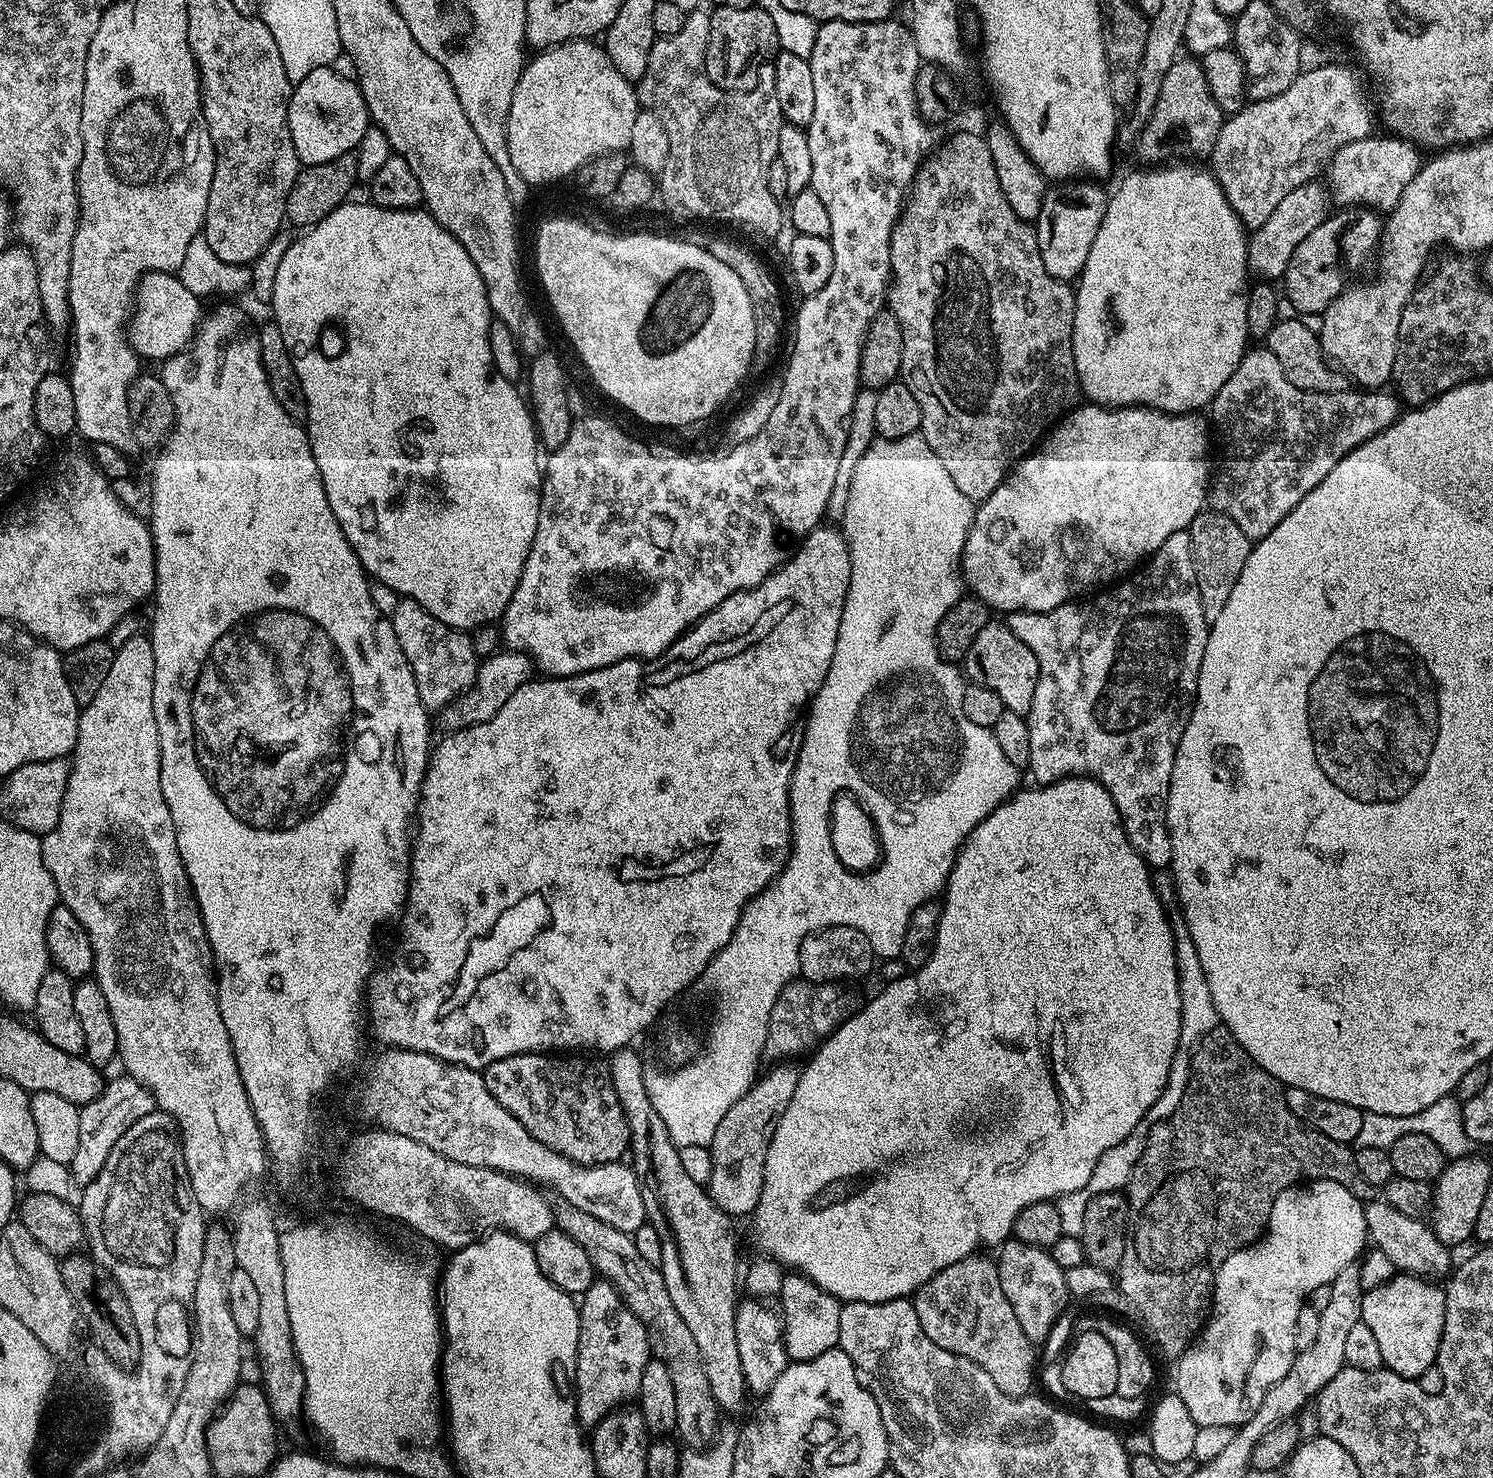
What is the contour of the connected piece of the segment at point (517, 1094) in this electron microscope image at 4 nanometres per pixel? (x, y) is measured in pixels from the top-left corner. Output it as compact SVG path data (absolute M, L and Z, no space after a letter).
M523 1052L510 1058L498 1058L482 1075L486 1090L530 1130L538 1142L542 1142L558 1154L565 1156L576 1164L614 1164L620 1156L629 1151L630 1130L626 1114L614 1094L612 1079L608 1076L607 1067L592 1060L583 1060L580 1054L545 1054L543 1052Z

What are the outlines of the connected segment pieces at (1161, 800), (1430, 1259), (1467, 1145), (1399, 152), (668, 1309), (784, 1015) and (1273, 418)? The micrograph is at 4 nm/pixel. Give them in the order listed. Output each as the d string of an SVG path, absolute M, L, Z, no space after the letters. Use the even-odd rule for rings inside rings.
M1187 530L1170 534L1143 567L1107 590L1049 612L1009 612L1006 623L1014 638L1026 642L1034 650L1034 658L1038 658L1040 677L1026 717L1030 730L1028 768L1036 779L1033 781L1040 786L1068 776L1088 776L1098 781L1114 798L1126 838L1134 850L1138 850L1149 869L1167 869L1172 863L1166 822L1170 774L1182 730L1186 730L1192 703L1196 701L1198 674L1210 627L1202 614L1190 534Z
M1383 1199L1369 1201L1365 1205L1364 1213L1368 1235L1371 1243L1382 1250L1386 1258L1392 1261L1397 1271L1421 1275L1427 1279L1440 1280L1442 1276L1447 1277L1451 1271L1449 1247L1442 1243L1434 1234L1431 1225L1423 1219L1399 1213Z
M1453 1095L1443 1096L1425 1110L1412 1115L1386 1115L1365 1112L1362 1129L1356 1137L1355 1149L1390 1149L1394 1142L1402 1138L1402 1134L1424 1134L1437 1143L1447 1159L1469 1155L1474 1148L1473 1140L1466 1134L1463 1105Z
M1373 134L1342 146L1328 161L1326 187L1331 199L1340 206L1363 206L1373 210L1391 210L1402 198L1402 190L1410 186L1410 178L1418 174L1422 156L1407 140L1391 134Z
M563 1202L557 1203L554 1208L554 1224L561 1232L570 1234L570 1238L574 1238L574 1242L578 1242L578 1246L582 1246L582 1250L586 1250L586 1255L590 1258L597 1273L615 1286L618 1294L626 1302L626 1306L638 1318L638 1322L642 1322L642 1326L646 1326L648 1345L652 1347L652 1356L666 1366L674 1385L674 1398L678 1409L675 1435L678 1437L679 1443L688 1450L707 1448L715 1440L716 1433L721 1427L722 1409L714 1402L714 1394L710 1394L710 1382L706 1378L706 1369L702 1367L702 1353L698 1350L698 1345L694 1343L694 1337L690 1335L690 1329L686 1327L686 1322L682 1322L678 1310L674 1310L674 1302L670 1302L670 1294L666 1291L666 1282L662 1278L659 1267L646 1262L646 1258L642 1258L642 1254L638 1254L638 1246L634 1246L629 1233L614 1230L614 1226L599 1221L592 1214L586 1214L584 1210L578 1210Z
M803 978L789 982L782 994L778 994L774 1010L770 1012L764 1056L772 1062L796 1058L792 1056L815 1049L839 1024L844 1023L850 1008L840 1004L840 996L836 990L831 984L814 984Z
M1256 346L1245 352L1242 362L1238 362L1238 370L1234 370L1234 374L1230 374L1230 378L1226 378L1226 386L1222 386L1222 390L1218 390L1218 394L1213 398L1210 405L1210 413L1212 412L1212 416L1210 415L1211 427L1214 432L1216 428L1221 442L1224 443L1224 453L1220 456L1220 469L1217 472L1215 469L1214 479L1208 489L1207 499L1210 501L1211 507L1215 511L1226 514L1226 518L1233 520L1242 530L1242 534L1246 534L1249 540L1255 542L1266 538L1266 534L1270 534L1270 530L1274 530L1274 526L1278 526L1278 522L1282 522L1282 518L1286 518L1286 514L1290 514L1290 510L1294 510L1294 506L1298 506L1298 502L1302 502L1302 498L1306 498L1306 494L1310 494L1310 490L1314 490L1314 486L1318 486L1318 482L1322 482L1322 478L1326 478L1326 474L1330 474L1330 470L1334 470L1334 466L1338 466L1338 462L1343 456L1350 454L1358 446L1362 446L1362 442L1366 442L1382 430L1386 430L1402 414L1401 401L1391 391L1352 391L1356 392L1351 392L1351 390L1307 392L1298 386L1294 386L1294 382L1290 382L1290 378L1286 378L1286 373L1282 371L1282 365L1278 363L1278 358L1274 358L1274 354L1270 354L1267 346Z

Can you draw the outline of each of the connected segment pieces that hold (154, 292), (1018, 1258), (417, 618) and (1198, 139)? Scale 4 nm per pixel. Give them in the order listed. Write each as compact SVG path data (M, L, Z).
M146 272L136 285L134 315L127 325L128 340L137 356L145 361L163 362L183 352L196 336L200 326L201 297L182 286L179 275L171 272Z
M1015 1238L1005 1240L999 1252L1000 1256L995 1257L998 1282L1002 1282L1002 1290L1006 1293L1006 1299L1014 1309L1026 1338L1030 1338L1033 1346L1040 1346L1055 1330L1064 1307L1070 1303L1068 1283L1064 1277L1065 1269L1054 1262L1049 1249L1030 1246Z
M403 598L390 619L398 638L398 646L402 646L402 654L406 654L410 670L414 670L414 682L418 682L418 698L422 698L422 706L429 713L440 713L450 702L467 692L476 680L478 657L474 652L471 635L467 631L438 622L438 618L418 606L418 602Z
M1177 58L1170 70L1166 70L1166 78L1162 78L1162 90L1158 90L1158 102L1154 102L1154 110L1136 140L1135 155L1140 155L1145 165L1167 165L1183 157L1180 156L1183 152L1208 158L1214 150L1214 142L1218 142L1226 113L1218 106L1218 102L1214 102L1210 86L1206 86L1206 74L1200 60L1187 59Z

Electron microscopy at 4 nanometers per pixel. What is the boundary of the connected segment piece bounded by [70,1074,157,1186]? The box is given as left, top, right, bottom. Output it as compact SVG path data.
M120 1074L117 1080L109 1079L103 1090L89 1104L80 1108L80 1117L78 1118L78 1151L70 1165L72 1176L77 1180L80 1186L89 1184L93 1178L106 1166L106 1158L110 1158L110 1150L118 1146L118 1138L138 1122L146 1114L157 1111L156 1099L152 1092L133 1080L127 1074Z

